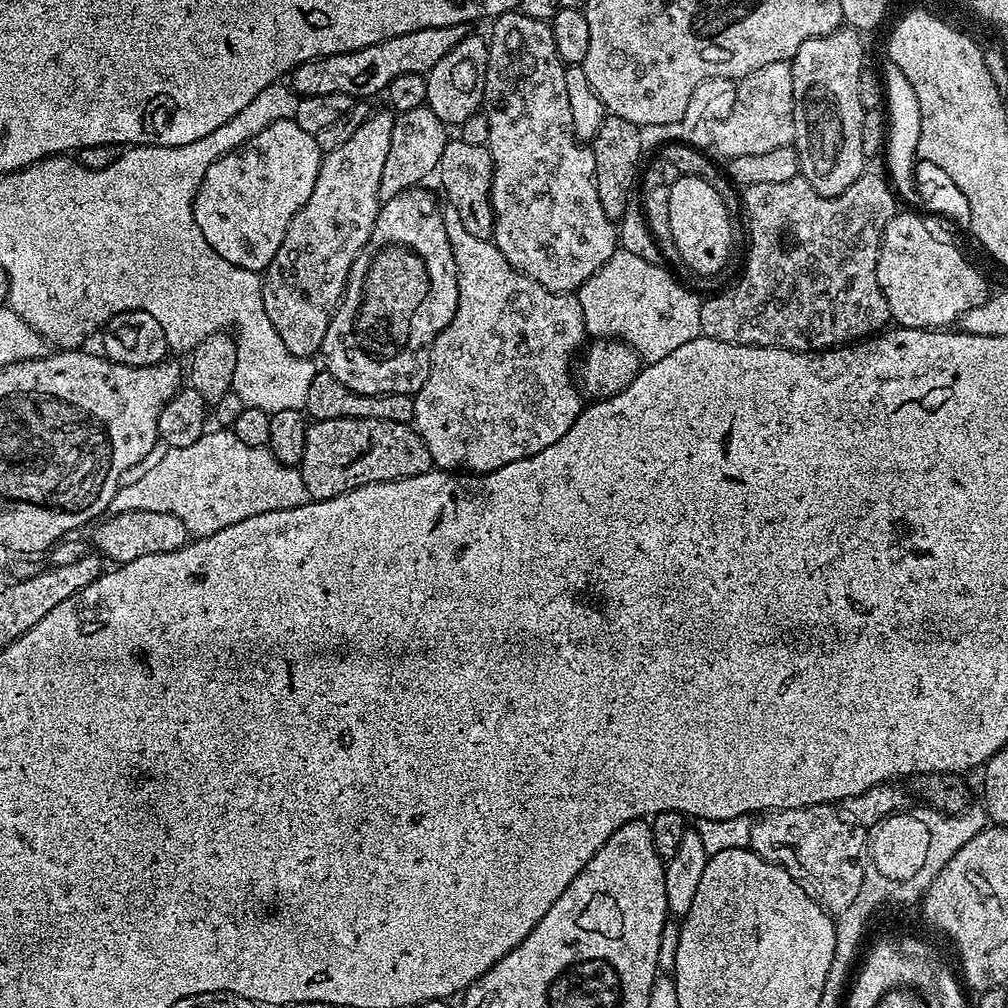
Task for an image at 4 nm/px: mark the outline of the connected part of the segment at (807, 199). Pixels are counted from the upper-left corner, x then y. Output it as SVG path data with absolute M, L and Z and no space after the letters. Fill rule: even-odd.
M872 170L865 171L864 175L857 178L842 194L837 196L823 196L810 186L810 182L803 176L790 178L790 182L766 182L762 186L750 186L743 189L744 212L748 215L748 236L752 239L752 245L748 248L748 265L740 276L740 281L729 292L721 296L712 296L705 299L700 305L700 335L709 336L722 342L731 344L756 344L759 348L791 348L798 352L810 352L813 350L827 350L837 346L847 345L849 342L859 342L867 337L883 333L889 327L892 315L890 306L878 286L878 254L882 234L890 222L890 218L898 211L898 197L893 191L892 185L883 175ZM784 232L792 235L792 241L784 248Z

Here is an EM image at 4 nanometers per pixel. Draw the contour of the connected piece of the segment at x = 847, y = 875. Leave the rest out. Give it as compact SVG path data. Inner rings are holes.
M835 803L777 808L753 820L756 821L748 832L747 841L751 851L787 870L825 912L838 914L858 898L864 881L866 832L849 820Z

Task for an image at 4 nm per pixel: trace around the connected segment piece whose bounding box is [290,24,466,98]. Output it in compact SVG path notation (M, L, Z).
M455 24L454 26L430 26L426 30L410 30L410 34L398 34L389 40L378 42L374 46L362 46L362 50L343 52L342 54L330 54L319 56L313 60L307 60L298 65L290 74L292 88L300 96L313 96L314 94L346 94L353 98L368 98L364 96L376 96L387 89L398 74L427 74L431 68L438 66L458 42L466 35L465 25Z

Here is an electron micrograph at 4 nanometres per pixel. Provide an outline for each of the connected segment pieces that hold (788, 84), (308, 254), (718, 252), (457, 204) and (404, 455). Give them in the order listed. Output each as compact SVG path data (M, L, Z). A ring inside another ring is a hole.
M787 60L770 62L770 66L762 66L762 70L754 70L746 74L736 85L734 107L730 114L714 126L712 148L720 151L724 158L731 158L738 154L766 154L770 150L778 150L778 146L786 146L795 141L794 134L794 78L792 65Z
M373 111L354 130L354 135L338 150L323 153L318 182L314 182L314 191L306 198L306 206L294 214L290 226L286 230L286 238L282 238L282 246L278 246L278 254L270 261L262 276L262 306L266 306L266 315L274 322L274 330L278 330L278 338L286 342L286 350L295 356L315 357L322 346L322 338L326 338L326 326L330 326L330 318L335 314L340 299L344 297L346 282L350 270L354 266L354 258L366 246L370 238L370 230L374 230L374 222L380 213L380 179L382 166L386 166L386 154L390 150L390 134L394 134L396 116L391 111Z
M680 176L669 185L669 190L670 231L681 255L681 265L700 276L722 271L732 252L732 216L724 196L710 182L693 176Z
M459 138L449 139L446 150L442 150L436 172L448 195L447 203L458 210L458 218L462 218L466 231L474 234L474 238L492 240L496 216L492 212L492 155L487 144L474 146Z
M330 418L307 425L306 446L298 467L309 497L329 500L358 486L426 474L434 465L415 427L374 418Z

